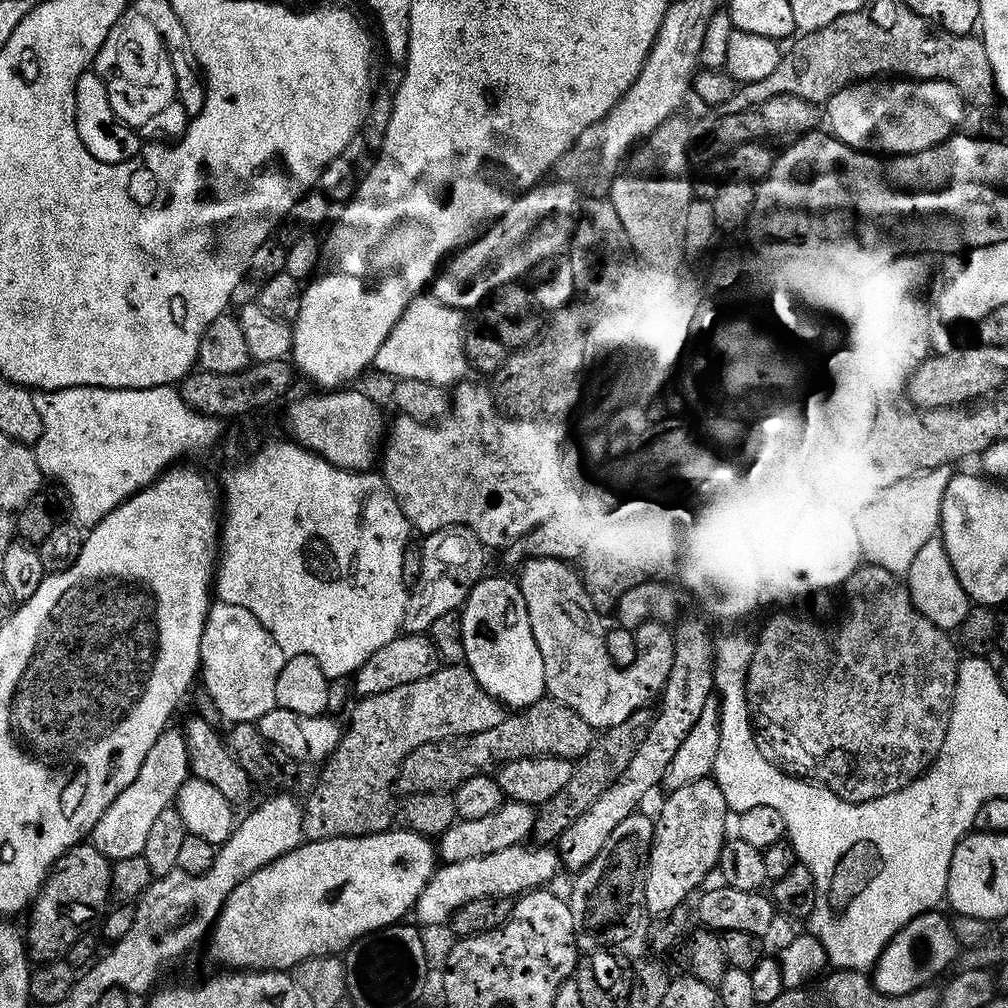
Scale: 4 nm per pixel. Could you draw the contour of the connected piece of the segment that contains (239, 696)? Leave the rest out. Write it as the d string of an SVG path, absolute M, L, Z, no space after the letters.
M213 603L202 634L199 675L212 704L229 720L229 725L256 724L275 708L276 686L286 657L271 634L240 606Z

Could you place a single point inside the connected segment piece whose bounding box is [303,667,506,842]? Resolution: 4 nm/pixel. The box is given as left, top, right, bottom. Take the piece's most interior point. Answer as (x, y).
(352, 798)

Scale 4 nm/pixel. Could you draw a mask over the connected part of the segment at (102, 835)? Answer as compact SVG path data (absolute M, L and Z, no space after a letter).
M183 731L164 732L162 738L158 738L158 742L154 742L154 750L150 750L150 754L146 754L146 762L142 762L142 770L138 770L138 778L134 778L134 782L130 786L126 786L126 790L122 790L122 794L118 794L114 806L110 806L110 810L106 810L106 814L102 814L98 826L90 837L91 847L95 848L101 856L105 856L109 862L132 860L136 856L143 856L154 822L158 822L158 818L162 818L162 814L173 807L181 786L189 778L188 747Z

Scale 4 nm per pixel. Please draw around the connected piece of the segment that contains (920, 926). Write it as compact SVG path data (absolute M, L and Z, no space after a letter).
M939 911L921 915L917 920L912 920L901 928L900 933L888 943L888 949L881 954L880 963L874 969L876 991L884 996L908 996L920 988L935 985L937 983L935 980L955 960L957 963L958 947L949 917L940 915Z

